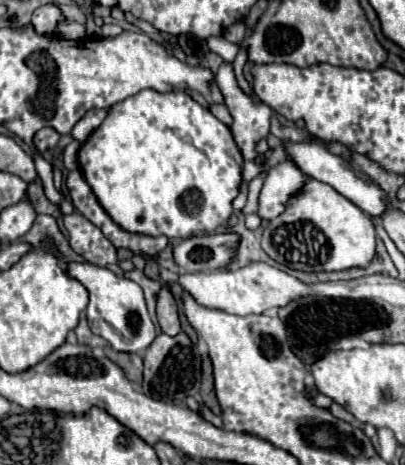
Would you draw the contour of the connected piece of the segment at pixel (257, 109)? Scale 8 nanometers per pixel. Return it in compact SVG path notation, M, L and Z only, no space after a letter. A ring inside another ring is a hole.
M223 63L217 71L217 85L225 97L225 105L233 117L233 137L237 147L241 149L243 157L253 161L257 157L255 143L265 139L269 135L269 121L273 115L273 109L269 105L263 105L257 99L247 97L233 73L233 63Z

